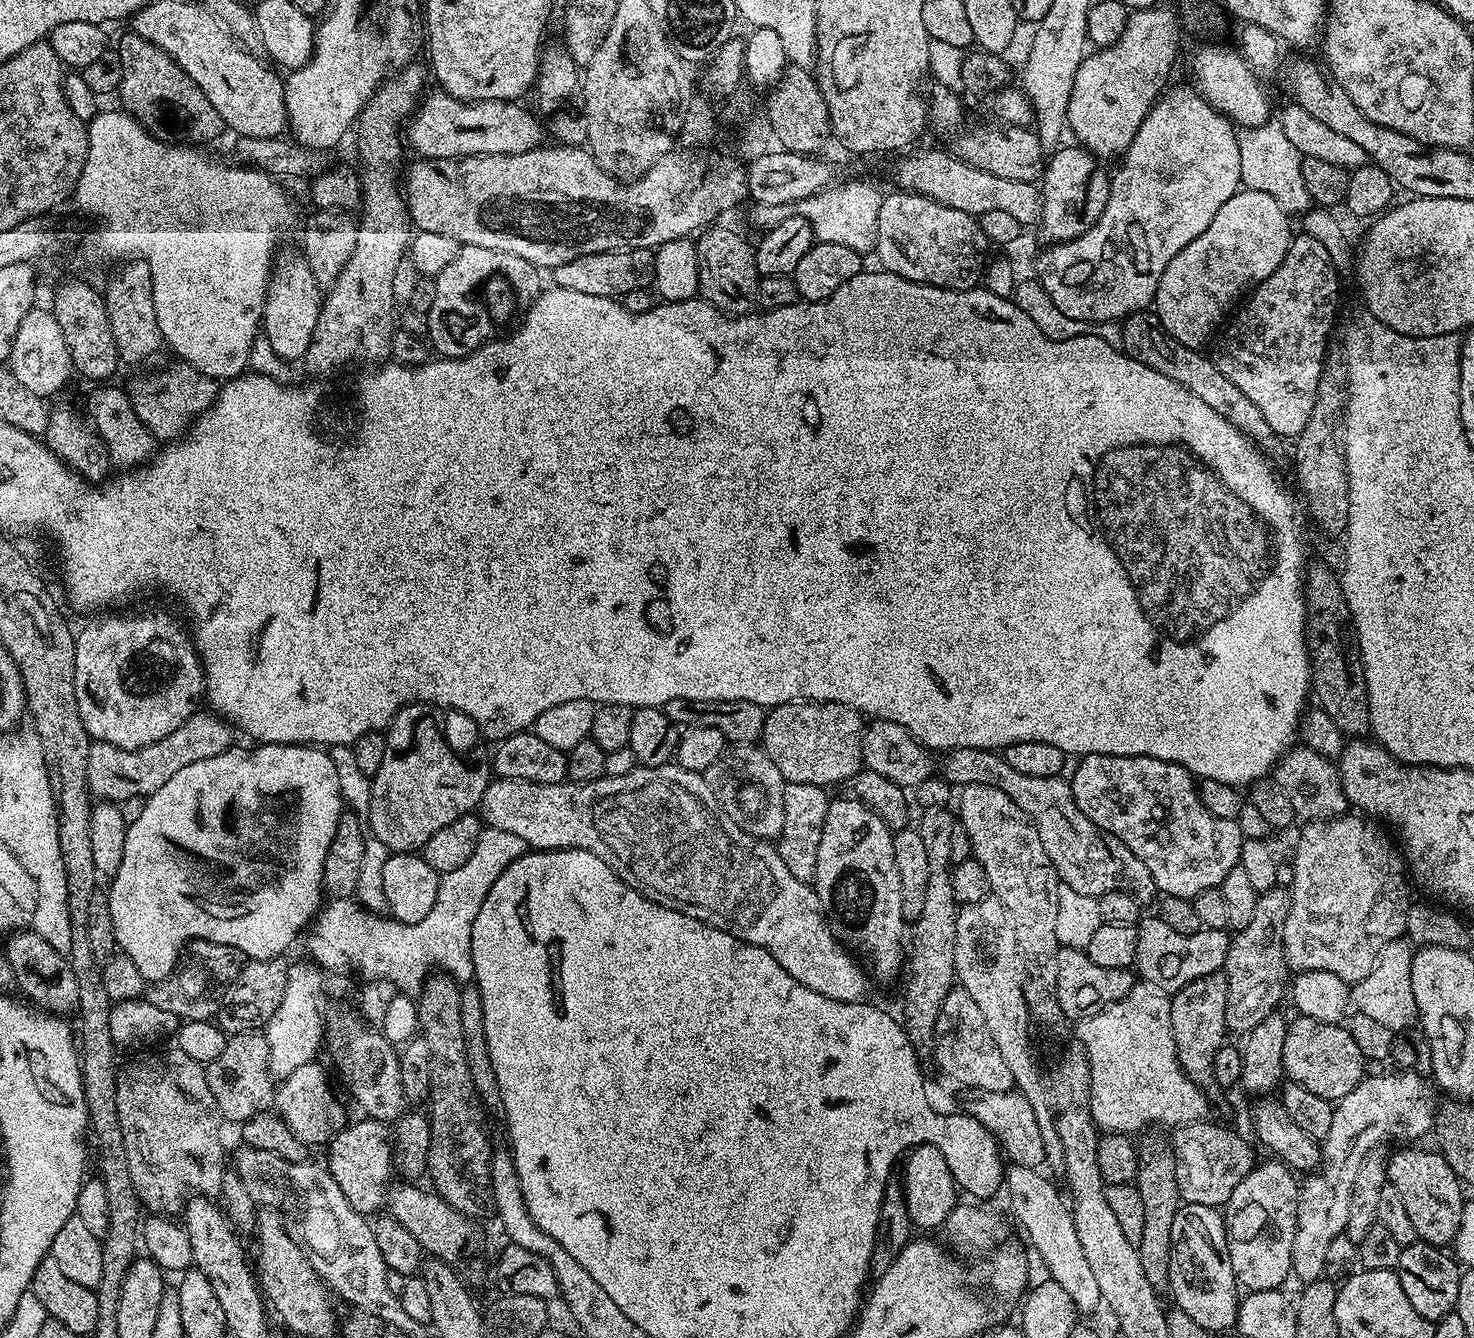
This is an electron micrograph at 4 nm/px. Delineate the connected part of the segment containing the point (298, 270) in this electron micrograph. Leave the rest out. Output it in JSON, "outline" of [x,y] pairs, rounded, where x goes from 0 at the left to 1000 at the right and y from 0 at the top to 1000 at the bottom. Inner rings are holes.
{"outline":[[[191,185],[185,199],[185,207],[182,209],[182,222],[178,240],[178,250],[191,269],[201,271],[206,267],[213,244],[216,244],[218,226],[218,214],[213,208],[206,188]]]}

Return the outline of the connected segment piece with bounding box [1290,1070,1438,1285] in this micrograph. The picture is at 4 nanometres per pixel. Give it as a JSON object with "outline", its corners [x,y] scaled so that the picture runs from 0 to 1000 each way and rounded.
{"outline":[[[944,800],[942,804],[926,803],[925,806],[909,822],[906,823],[904,832],[905,839],[902,839],[902,848],[900,848],[896,857],[896,872],[884,880],[881,895],[881,907],[878,919],[878,931],[875,934],[877,941],[876,953],[882,956],[883,960],[896,956],[899,953],[901,938],[904,936],[904,929],[906,924],[911,925],[916,910],[916,892],[919,889],[919,880],[924,868],[931,860],[936,852],[950,852],[947,854],[961,854],[963,849],[972,845],[976,827],[976,816],[967,805],[960,804],[959,801],[952,802]]]}

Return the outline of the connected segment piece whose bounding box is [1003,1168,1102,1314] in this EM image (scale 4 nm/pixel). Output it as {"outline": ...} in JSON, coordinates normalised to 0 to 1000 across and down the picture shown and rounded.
{"outline":[[[696,873],[691,877],[693,879],[690,882],[687,877],[682,878],[680,887],[682,891],[684,889],[684,900],[700,929],[699,935],[706,938],[706,942],[711,950],[709,951],[713,957],[718,958],[718,961],[720,961],[723,967],[726,967],[726,973],[729,973],[731,981],[741,981],[744,977],[747,977],[748,972],[744,957],[737,943],[736,935],[731,928],[727,904],[723,895],[719,895],[718,889],[707,877],[708,875],[701,873]]]}

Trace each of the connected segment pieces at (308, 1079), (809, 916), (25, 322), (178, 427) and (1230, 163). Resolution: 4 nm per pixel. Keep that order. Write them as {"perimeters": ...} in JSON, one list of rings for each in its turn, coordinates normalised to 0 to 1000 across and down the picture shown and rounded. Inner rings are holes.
{"perimeters":[[[[212,793],[191,806],[185,815],[185,827],[200,849],[210,857],[220,856],[225,848],[233,844],[236,839],[235,830],[223,810],[223,804],[215,793]]],[[[458,570],[450,571],[448,574],[432,572],[421,580],[410,580],[409,583],[406,584],[398,584],[397,586],[387,584],[363,586],[356,583],[336,581],[332,585],[330,590],[327,593],[324,602],[324,609],[330,618],[349,623],[361,635],[376,637],[379,634],[394,634],[400,638],[406,638],[406,641],[408,641],[408,644],[411,644],[411,647],[414,647],[414,650],[417,650],[417,653],[419,656],[424,658],[428,664],[433,665],[438,671],[441,671],[441,674],[446,674],[446,677],[452,677],[455,680],[465,683],[474,689],[484,692],[501,703],[510,701],[511,705],[513,694],[517,692],[518,688],[521,688],[522,692],[525,689],[525,692],[545,692],[545,695],[548,695],[548,697],[559,697],[558,689],[560,685],[556,679],[556,673],[554,670],[552,661],[541,659],[541,656],[539,656],[539,653],[536,653],[536,650],[533,650],[533,644],[531,644],[528,636],[526,633],[523,634],[524,632],[522,629],[514,628],[512,625],[504,622],[493,608],[493,605],[490,605],[487,596],[484,596],[484,590],[482,590],[480,583],[476,578],[462,574]]],[[[22,229],[18,235],[18,238],[15,238],[12,250],[9,250],[5,271],[9,283],[12,283],[12,286],[15,286],[18,291],[23,291],[23,294],[35,297],[48,281],[50,281],[50,276],[45,253],[42,250],[42,244],[39,244],[39,238],[32,229],[27,229]]],[[[119,271],[115,274],[114,278],[109,278],[107,281],[95,281],[85,290],[91,303],[91,309],[94,309],[96,318],[102,321],[104,329],[107,330],[122,328],[133,312],[143,305],[149,295],[150,288],[145,283],[137,280],[128,272]]],[[[811,65],[794,66],[782,78],[775,94],[772,94],[769,106],[767,106],[765,113],[759,120],[760,126],[754,132],[750,157],[744,168],[723,182],[713,183],[708,187],[711,188],[703,194],[702,209],[723,238],[746,244],[762,240],[768,233],[777,232],[784,223],[786,211],[791,199],[794,199],[795,194],[824,166],[824,160],[829,157],[830,152],[842,143],[839,93],[817,74]]]]}

